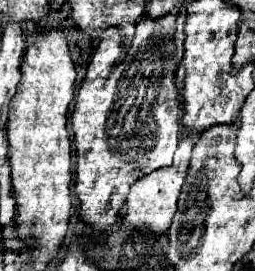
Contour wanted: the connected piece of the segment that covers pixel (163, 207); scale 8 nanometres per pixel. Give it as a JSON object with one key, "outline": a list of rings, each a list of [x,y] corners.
{"outline":[[[184,134],[178,150],[174,154],[174,162],[168,168],[160,168],[156,172],[152,172],[150,176],[138,180],[128,194],[128,200],[122,208],[122,218],[124,218],[124,226],[128,230],[136,230],[136,232],[150,232],[154,236],[162,236],[168,232],[172,218],[176,214],[176,202],[182,190],[182,184],[186,180],[186,172],[188,172],[188,164],[190,164],[190,152],[194,146],[194,136],[192,134]]]}

